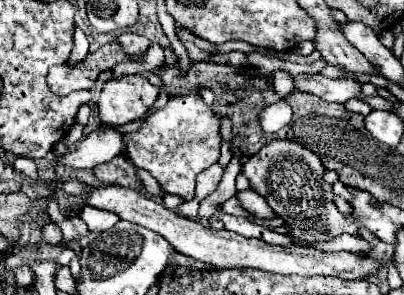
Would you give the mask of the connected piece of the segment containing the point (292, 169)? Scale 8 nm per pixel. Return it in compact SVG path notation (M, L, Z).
M273 139L261 147L257 159L259 161L247 161L241 173L249 179L251 189L265 197L271 211L285 221L289 237L311 245L331 241L343 233L357 235L357 223L335 207L333 187L321 181L327 169L313 151L289 139Z

